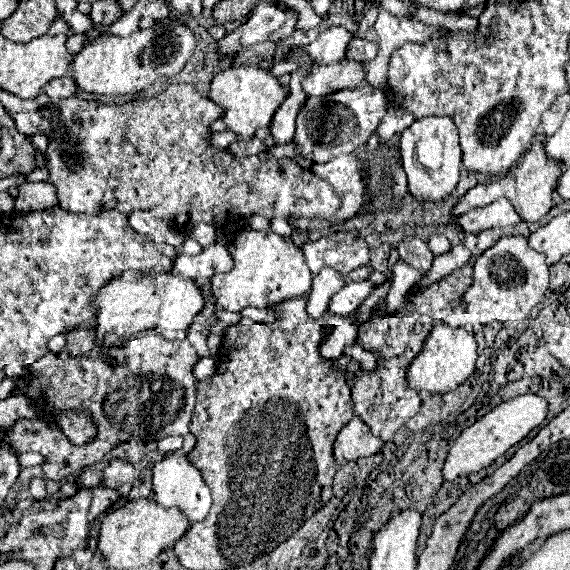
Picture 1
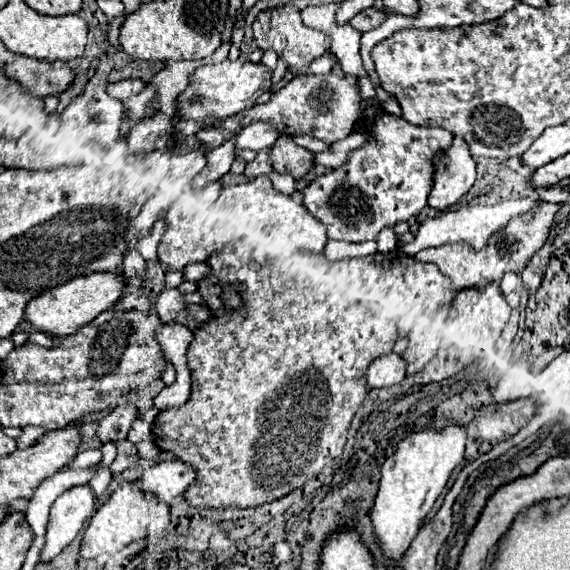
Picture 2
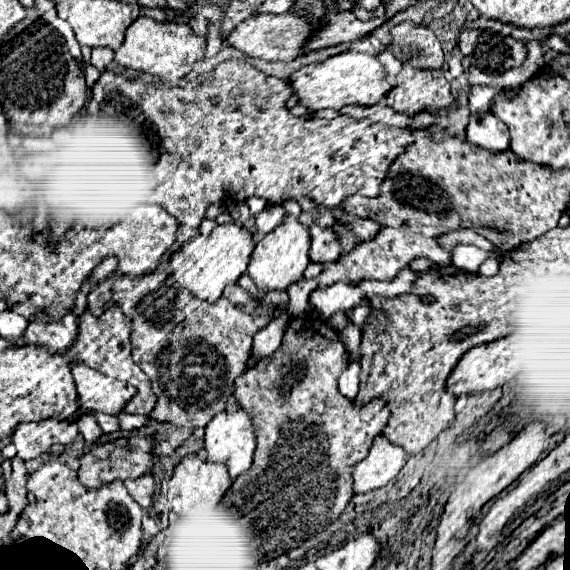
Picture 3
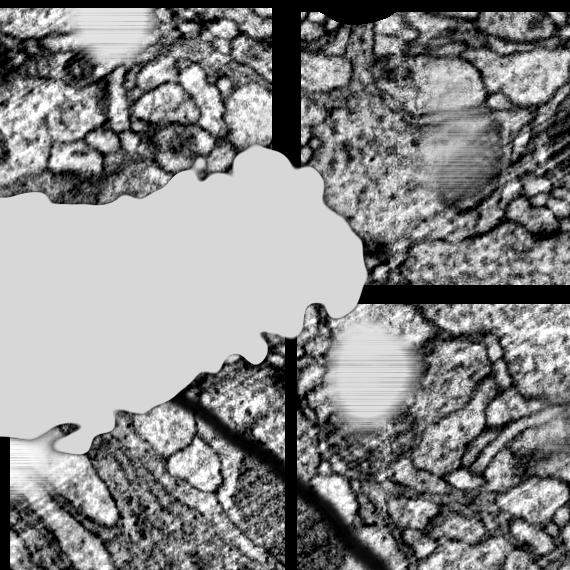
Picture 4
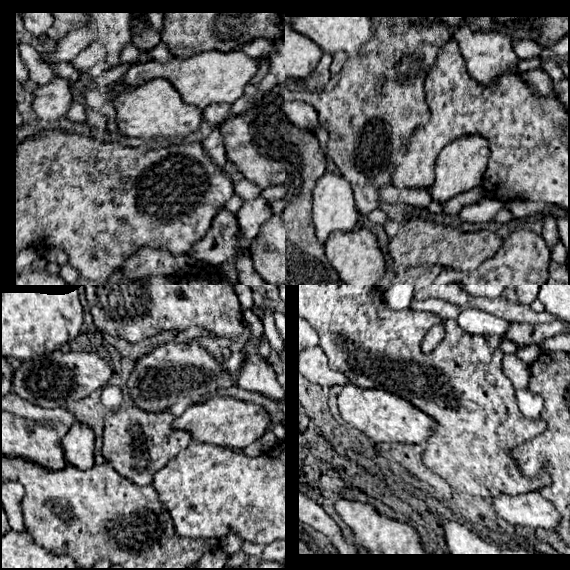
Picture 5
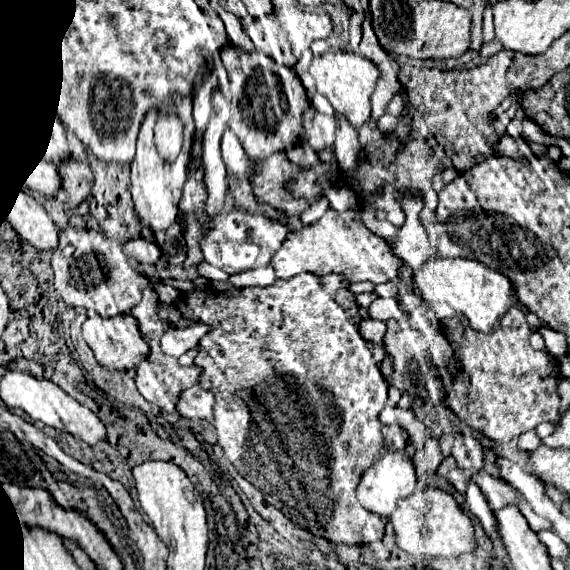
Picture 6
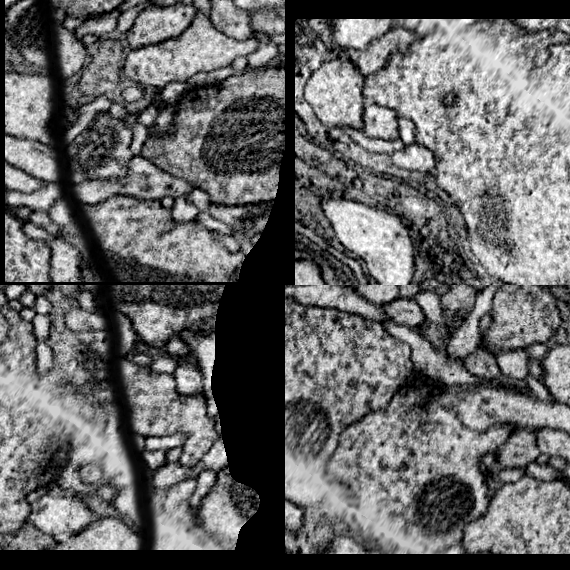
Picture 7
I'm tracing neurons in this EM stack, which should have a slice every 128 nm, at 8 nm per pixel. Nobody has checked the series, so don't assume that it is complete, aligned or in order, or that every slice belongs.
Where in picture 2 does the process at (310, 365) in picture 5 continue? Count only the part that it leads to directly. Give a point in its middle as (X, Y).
(510, 248)

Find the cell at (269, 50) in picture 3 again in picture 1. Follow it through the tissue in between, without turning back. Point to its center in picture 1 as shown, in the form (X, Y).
(268, 24)

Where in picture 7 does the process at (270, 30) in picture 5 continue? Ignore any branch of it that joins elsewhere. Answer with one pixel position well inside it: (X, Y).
(160, 23)

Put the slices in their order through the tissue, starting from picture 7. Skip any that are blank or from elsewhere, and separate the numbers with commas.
7, 2, 6, 1, 4, 3, 5

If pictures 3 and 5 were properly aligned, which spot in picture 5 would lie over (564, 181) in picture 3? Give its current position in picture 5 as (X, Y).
(16, 492)

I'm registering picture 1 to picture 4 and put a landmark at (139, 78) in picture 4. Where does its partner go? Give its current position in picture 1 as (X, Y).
(373, 54)

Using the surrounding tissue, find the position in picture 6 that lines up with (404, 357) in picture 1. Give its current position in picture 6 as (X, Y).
(149, 346)

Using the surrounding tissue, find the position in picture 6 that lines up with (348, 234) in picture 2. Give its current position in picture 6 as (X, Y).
(247, 262)

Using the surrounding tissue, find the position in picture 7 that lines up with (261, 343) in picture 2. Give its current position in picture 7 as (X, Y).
(545, 138)

